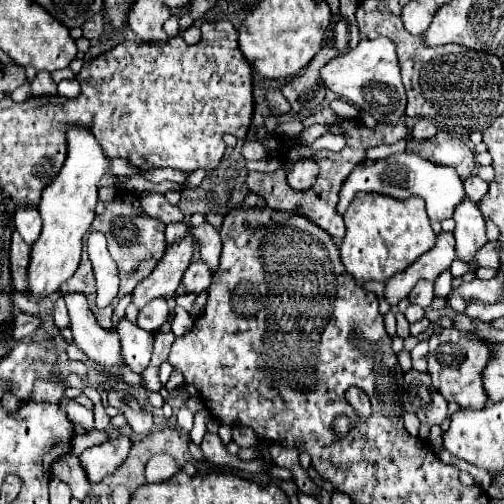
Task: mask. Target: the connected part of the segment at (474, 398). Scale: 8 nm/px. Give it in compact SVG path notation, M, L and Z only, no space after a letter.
M453 327L443 329L441 335L431 335L429 339L429 375L433 387L447 399L455 401L459 407L481 409L487 403L487 393L481 383L481 373L489 361L489 345L473 333L457 331Z

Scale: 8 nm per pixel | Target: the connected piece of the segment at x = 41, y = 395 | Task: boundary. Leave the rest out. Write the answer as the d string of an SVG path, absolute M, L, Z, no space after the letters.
M35 381L29 399L31 401L59 401L61 395L63 395L61 385L53 385L49 381Z

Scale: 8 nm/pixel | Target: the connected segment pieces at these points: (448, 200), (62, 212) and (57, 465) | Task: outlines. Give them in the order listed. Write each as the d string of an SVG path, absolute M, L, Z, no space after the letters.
M401 153L399 155L399 161L403 161L403 173L401 173L401 163L397 167L397 161L391 157L391 159L379 159L375 161L373 165L365 165L365 163L359 163L351 173L349 177L345 179L343 187L341 187L341 193L339 193L339 203L337 203L337 213L343 215L345 209L349 207L349 203L353 201L355 193L359 191L367 191L369 193L383 193L383 195L389 195L389 197L395 197L395 199L407 199L411 195L417 195L417 197L423 197L425 203L427 203L427 215L431 221L443 221L443 219L449 219L453 217L453 209L463 201L465 197L465 191L463 191L463 181L459 179L457 171L453 167L441 167L441 165L433 165L413 153Z
M81 125L67 127L67 159L63 169L53 179L51 185L45 187L39 203L39 213L43 219L41 237L31 247L31 263L29 263L29 291L31 297L41 301L59 289L63 281L67 281L79 265L83 237L91 227L95 217L95 203L97 203L97 187L105 173L113 175L135 175L137 171L129 165L129 161L109 159L103 155L101 145L93 133Z
M69 453L69 457L61 457L61 461L53 461L53 475L71 487L73 497L81 501L85 499L91 483L85 477L85 469L81 469L81 461L77 461L77 455Z

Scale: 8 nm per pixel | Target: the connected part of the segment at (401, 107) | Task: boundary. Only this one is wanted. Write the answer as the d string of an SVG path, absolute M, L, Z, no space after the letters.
M389 37L379 39L361 39L355 49L349 53L331 59L323 69L321 77L327 89L331 89L335 95L349 99L355 103L361 111L369 113L377 123L401 123L405 119L405 105L407 95L401 83L399 73L399 61L395 53L393 41Z

